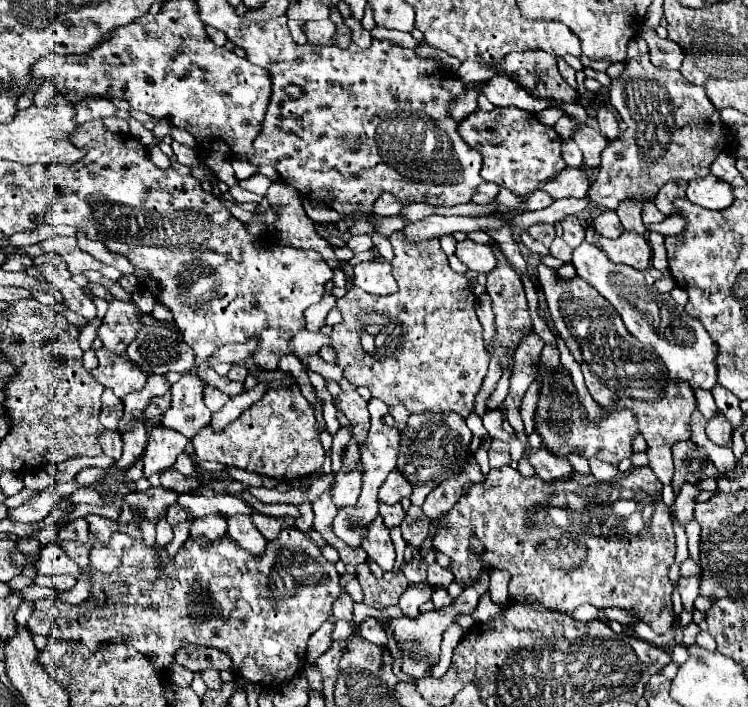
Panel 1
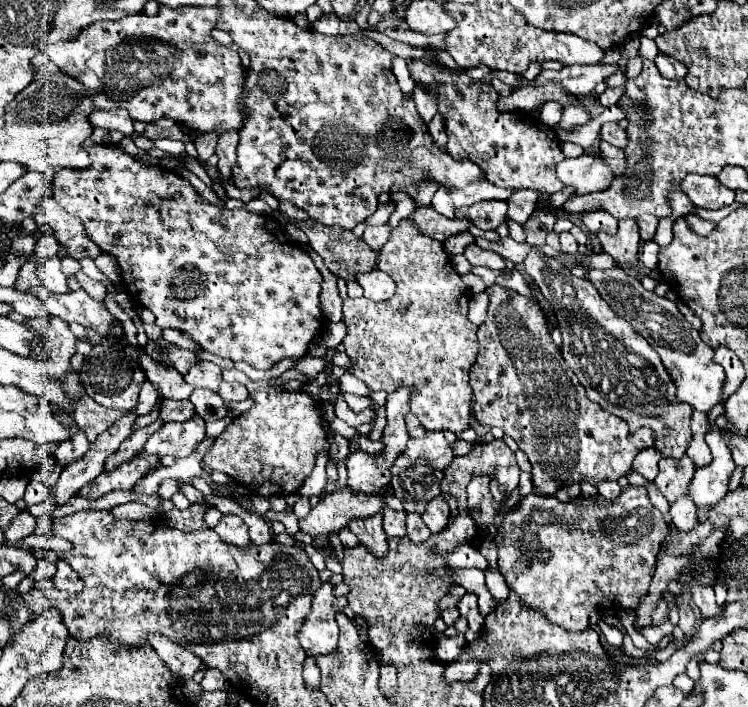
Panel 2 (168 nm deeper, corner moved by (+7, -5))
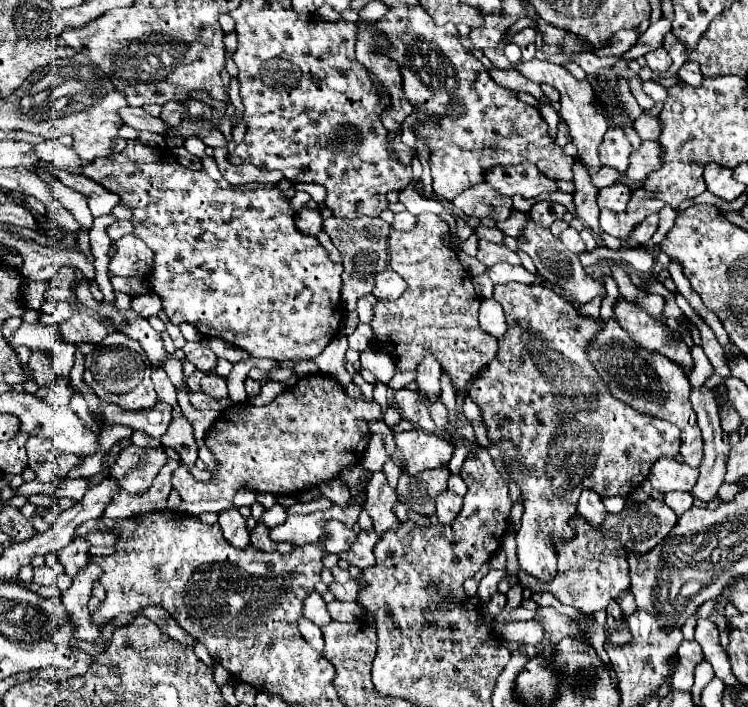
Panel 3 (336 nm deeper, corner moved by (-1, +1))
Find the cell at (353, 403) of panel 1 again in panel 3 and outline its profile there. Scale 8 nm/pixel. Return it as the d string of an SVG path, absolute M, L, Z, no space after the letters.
M311 374L299 380L295 386L277 394L277 398L267 406L257 408L251 404L233 404L223 410L205 436L205 444L219 464L217 472L211 476L211 480L196 481L186 466L181 465L173 472L171 482L183 502L233 500L239 490L295 496L325 480L337 478L349 466L357 466L371 436L369 426L381 418L383 412L375 400L351 398L335 378L325 374Z

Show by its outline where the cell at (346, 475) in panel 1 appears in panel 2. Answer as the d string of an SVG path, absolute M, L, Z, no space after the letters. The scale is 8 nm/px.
M353 452L347 458L347 486L353 492L379 492L391 482L391 470L379 470L375 456Z

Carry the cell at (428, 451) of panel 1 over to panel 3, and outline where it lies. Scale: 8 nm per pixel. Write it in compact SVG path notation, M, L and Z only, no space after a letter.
M433 468L419 472L413 482L409 478L409 488L397 488L399 502L409 504L419 514L435 514L435 496L447 490L447 468Z

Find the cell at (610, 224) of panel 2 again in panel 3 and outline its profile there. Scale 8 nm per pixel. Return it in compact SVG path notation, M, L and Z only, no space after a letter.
M615 182L607 188L601 188L597 202L599 202L599 208L621 212L621 210L625 210L629 198L631 198L631 188L623 182Z

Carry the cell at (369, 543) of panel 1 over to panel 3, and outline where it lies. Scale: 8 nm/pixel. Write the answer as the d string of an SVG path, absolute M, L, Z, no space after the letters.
M383 470L373 472L369 478L369 484L367 484L365 510L369 512L377 534L385 534L387 530L395 530L399 526L399 520L393 514L395 502L397 502L397 494L389 486L385 472Z

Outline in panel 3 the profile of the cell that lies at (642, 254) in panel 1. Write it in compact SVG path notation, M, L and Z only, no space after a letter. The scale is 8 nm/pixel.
M637 188L631 194L629 206L621 214L611 212L611 210L601 210L601 218L599 218L601 230L615 236L615 238L619 238L619 240L627 240L629 232L641 220L645 220L645 216L655 214L655 212L661 210L663 202L659 202L659 200L643 200L650 197L651 193L646 191L645 188Z

